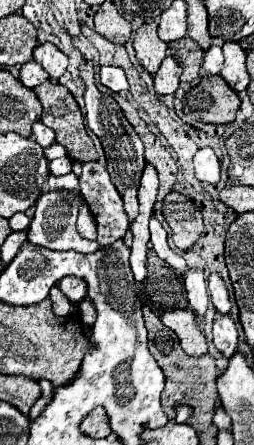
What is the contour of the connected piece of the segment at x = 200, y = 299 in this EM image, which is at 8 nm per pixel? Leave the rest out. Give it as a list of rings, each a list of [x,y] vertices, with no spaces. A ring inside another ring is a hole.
[[[189,268],[185,272],[185,290],[187,290],[189,308],[197,314],[197,322],[203,328],[203,314],[209,304],[209,292],[207,292],[207,280],[201,270]]]

